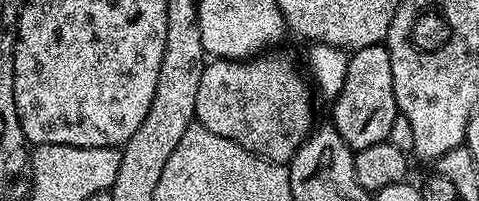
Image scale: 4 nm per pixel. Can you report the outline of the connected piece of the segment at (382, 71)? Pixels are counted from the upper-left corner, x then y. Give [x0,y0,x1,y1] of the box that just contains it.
[331,44,398,150]

